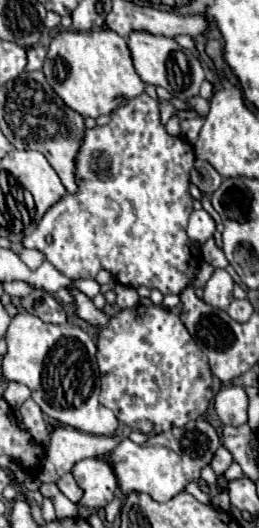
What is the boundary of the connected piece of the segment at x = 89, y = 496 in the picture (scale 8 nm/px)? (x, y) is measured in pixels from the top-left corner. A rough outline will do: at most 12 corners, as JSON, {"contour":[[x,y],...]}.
{"contour":[[104,460],[72,466],[82,488],[78,508],[102,510],[118,488]]}

